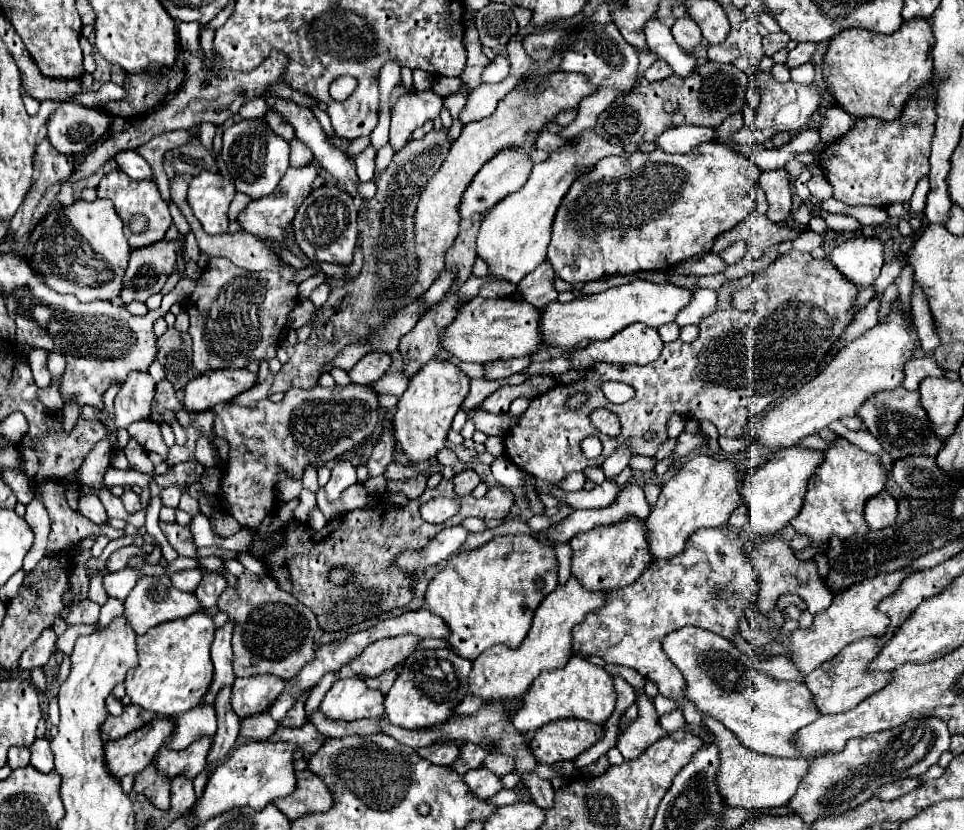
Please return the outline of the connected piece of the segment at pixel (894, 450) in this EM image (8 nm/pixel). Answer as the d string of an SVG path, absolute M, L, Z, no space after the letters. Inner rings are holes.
M902 385L892 391L878 391L870 399L862 403L856 411L866 431L870 431L882 449L892 457L892 461L904 459L908 455L936 455L944 441L940 441L930 431L930 421L926 419L926 411L922 411L918 391L908 391Z

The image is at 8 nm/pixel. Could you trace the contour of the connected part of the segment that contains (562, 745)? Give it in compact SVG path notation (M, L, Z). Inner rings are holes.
M560 719L540 727L534 735L534 757L540 763L572 761L604 737L604 725L584 719Z

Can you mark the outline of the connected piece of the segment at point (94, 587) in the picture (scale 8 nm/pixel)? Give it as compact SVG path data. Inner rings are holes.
M94 573L92 575L92 579L90 579L90 591L88 591L88 599L90 601L94 601L94 603L98 603L98 605L104 605L106 603L106 599L108 599L108 595L106 595L106 591L104 591L104 587L102 587L102 573Z

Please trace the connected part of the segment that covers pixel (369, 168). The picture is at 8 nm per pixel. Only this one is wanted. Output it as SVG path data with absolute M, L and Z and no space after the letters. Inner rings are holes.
M369 145L355 158L356 173L362 182L369 182L374 177L375 159L377 152Z

